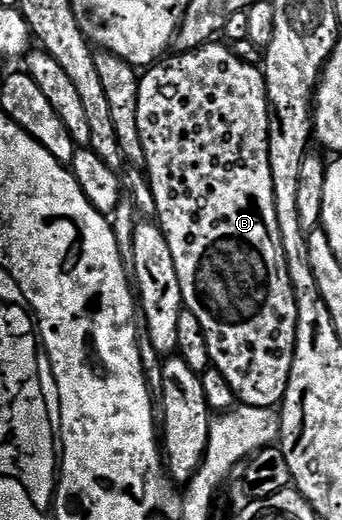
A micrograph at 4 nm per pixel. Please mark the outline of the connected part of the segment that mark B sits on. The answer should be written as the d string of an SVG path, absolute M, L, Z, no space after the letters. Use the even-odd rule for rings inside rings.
M209 42L192 51L181 51L178 56L169 55L152 65L140 76L138 86L138 138L142 138L144 151L143 165L148 168L148 184L152 187L151 203L156 204L155 219L170 242L170 252L174 254L174 264L178 270L178 282L182 286L182 298L187 311L198 318L208 343L211 367L222 372L222 377L232 387L239 403L252 407L273 408L283 405L288 389L288 379L292 373L292 363L296 353L296 327L298 326L298 306L296 290L292 285L288 259L282 240L282 230L278 224L278 210L274 204L274 174L270 166L270 130L272 114L268 106L268 84L263 71L255 63L244 60L239 51L231 52L227 43Z

